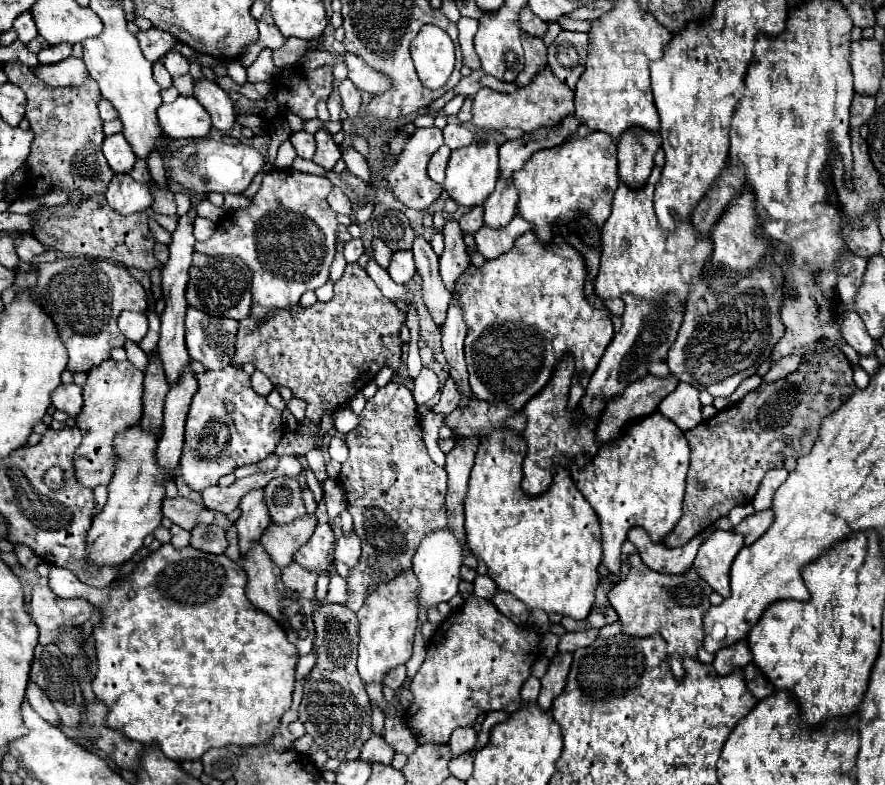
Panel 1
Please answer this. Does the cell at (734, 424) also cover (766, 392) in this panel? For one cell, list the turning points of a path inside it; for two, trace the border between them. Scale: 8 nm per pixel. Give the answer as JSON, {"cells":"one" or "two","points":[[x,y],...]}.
{"cells":"one","points":[[749,405]]}

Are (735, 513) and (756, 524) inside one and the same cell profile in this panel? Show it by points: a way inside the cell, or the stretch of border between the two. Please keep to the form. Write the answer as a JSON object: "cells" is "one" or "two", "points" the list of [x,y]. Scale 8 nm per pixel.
{"cells":"two","points":[[735,527],[739,525],[739,523],[741,523],[743,519],[746,519],[747,517],[754,515],[755,512]]}

